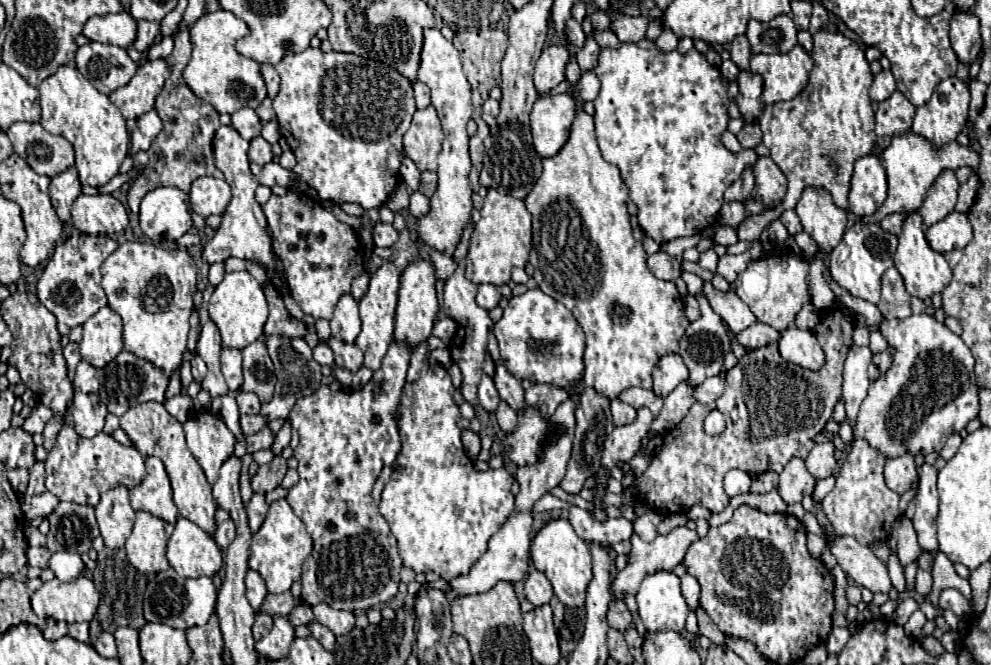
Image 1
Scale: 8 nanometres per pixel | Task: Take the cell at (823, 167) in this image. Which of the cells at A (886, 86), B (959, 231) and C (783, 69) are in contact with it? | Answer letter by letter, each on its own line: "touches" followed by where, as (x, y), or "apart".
A: touches (868, 91)
B: apart
C: touches (802, 90)

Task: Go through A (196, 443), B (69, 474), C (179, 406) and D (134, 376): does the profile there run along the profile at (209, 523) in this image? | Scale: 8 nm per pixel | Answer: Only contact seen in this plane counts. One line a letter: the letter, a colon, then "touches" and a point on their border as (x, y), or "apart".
A: touches (194, 456)
B: touches (139, 451)
C: touches (171, 414)
D: touches (149, 401)

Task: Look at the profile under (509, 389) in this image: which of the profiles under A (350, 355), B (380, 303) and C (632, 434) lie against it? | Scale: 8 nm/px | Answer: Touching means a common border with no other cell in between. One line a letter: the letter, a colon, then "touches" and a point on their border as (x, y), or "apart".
A: apart
B: apart
C: apart

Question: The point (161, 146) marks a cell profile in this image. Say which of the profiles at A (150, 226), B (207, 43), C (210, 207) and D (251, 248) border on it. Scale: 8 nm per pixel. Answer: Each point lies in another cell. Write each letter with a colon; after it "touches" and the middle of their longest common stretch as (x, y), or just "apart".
A: touches (156, 188)
B: touches (187, 83)
C: touches (204, 176)
D: touches (213, 154)

